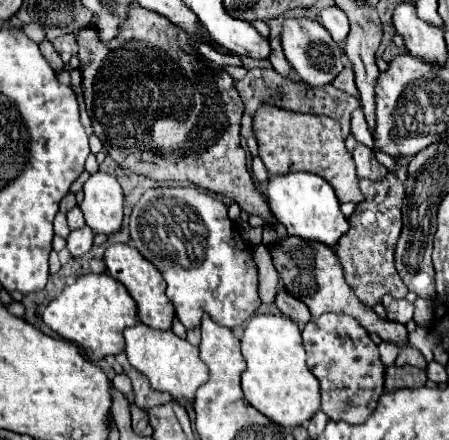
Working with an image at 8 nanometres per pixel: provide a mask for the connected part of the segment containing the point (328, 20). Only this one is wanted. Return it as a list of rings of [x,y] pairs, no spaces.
[[[328,6],[320,10],[320,24],[332,34],[336,42],[342,42],[344,36],[348,34],[348,18],[338,6]]]

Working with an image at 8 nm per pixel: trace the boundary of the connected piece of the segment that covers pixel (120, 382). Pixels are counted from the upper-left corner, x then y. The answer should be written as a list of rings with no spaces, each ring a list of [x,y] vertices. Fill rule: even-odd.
[[[116,374],[116,378],[112,380],[112,384],[116,386],[118,392],[122,392],[124,396],[130,396],[132,392],[132,386],[130,386],[130,378],[126,374]]]

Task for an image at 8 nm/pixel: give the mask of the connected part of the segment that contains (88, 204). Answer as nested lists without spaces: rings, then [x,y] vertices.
[[[94,172],[86,184],[84,184],[84,200],[80,204],[82,212],[84,212],[84,218],[86,218],[86,224],[94,228],[94,232],[102,232],[102,234],[114,234],[120,230],[122,226],[122,218],[124,218],[124,194],[122,194],[122,188],[118,184],[118,180],[106,172]]]

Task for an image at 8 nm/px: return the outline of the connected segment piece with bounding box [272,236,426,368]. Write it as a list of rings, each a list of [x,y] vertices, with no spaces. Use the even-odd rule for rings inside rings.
[[[288,236],[288,238],[284,238],[282,242],[278,242],[272,248],[272,260],[274,260],[274,266],[276,266],[278,274],[280,274],[280,280],[284,282],[286,290],[292,296],[300,298],[310,308],[312,318],[318,318],[324,312],[348,314],[348,316],[356,318],[360,322],[360,326],[366,328],[368,332],[376,332],[384,342],[392,342],[392,344],[396,344],[400,348],[396,364],[412,364],[412,366],[418,366],[418,368],[426,368],[424,356],[416,348],[412,348],[408,344],[408,330],[406,330],[406,326],[380,318],[372,308],[368,310],[368,306],[364,306],[354,296],[354,290],[344,280],[344,268],[340,266],[340,260],[338,260],[336,252],[330,246],[320,244],[320,242],[300,240],[298,236],[296,238]]]

